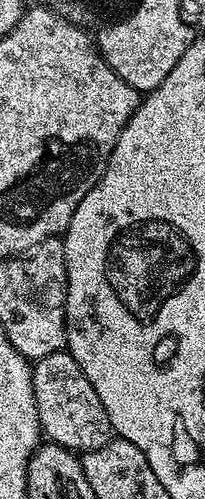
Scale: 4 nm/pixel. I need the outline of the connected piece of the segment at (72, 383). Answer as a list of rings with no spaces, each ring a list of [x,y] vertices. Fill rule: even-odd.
[[[61,351],[36,361],[32,365],[32,382],[40,431],[51,444],[85,454],[108,442],[110,426],[106,407],[102,407],[98,391],[90,387],[90,379],[86,379],[71,353]]]

